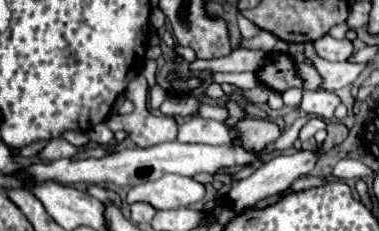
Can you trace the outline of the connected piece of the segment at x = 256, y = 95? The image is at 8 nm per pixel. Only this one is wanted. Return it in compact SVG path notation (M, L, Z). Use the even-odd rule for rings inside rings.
M257 86L257 88L253 88L253 90L241 90L249 100L253 100L255 104L265 104L267 102L267 98L269 98L269 92L267 92L267 88L265 86Z

